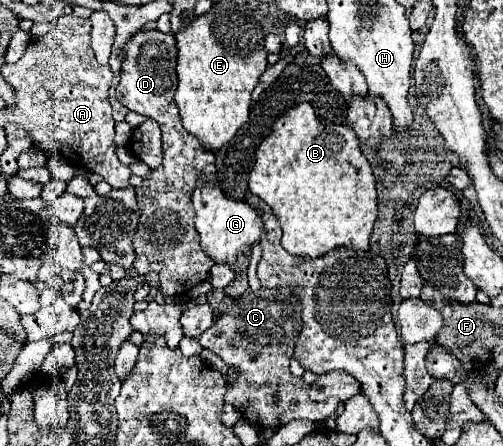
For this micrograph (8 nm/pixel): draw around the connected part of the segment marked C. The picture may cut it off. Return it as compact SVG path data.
M249 288L237 300L233 298L233 304L213 320L203 336L199 336L203 348L213 350L237 372L235 382L225 392L225 402L235 406L243 418L259 428L277 430L295 418L321 422L339 406L339 400L313 402L309 398L309 384L289 372L289 360L299 334L301 306L293 288Z

